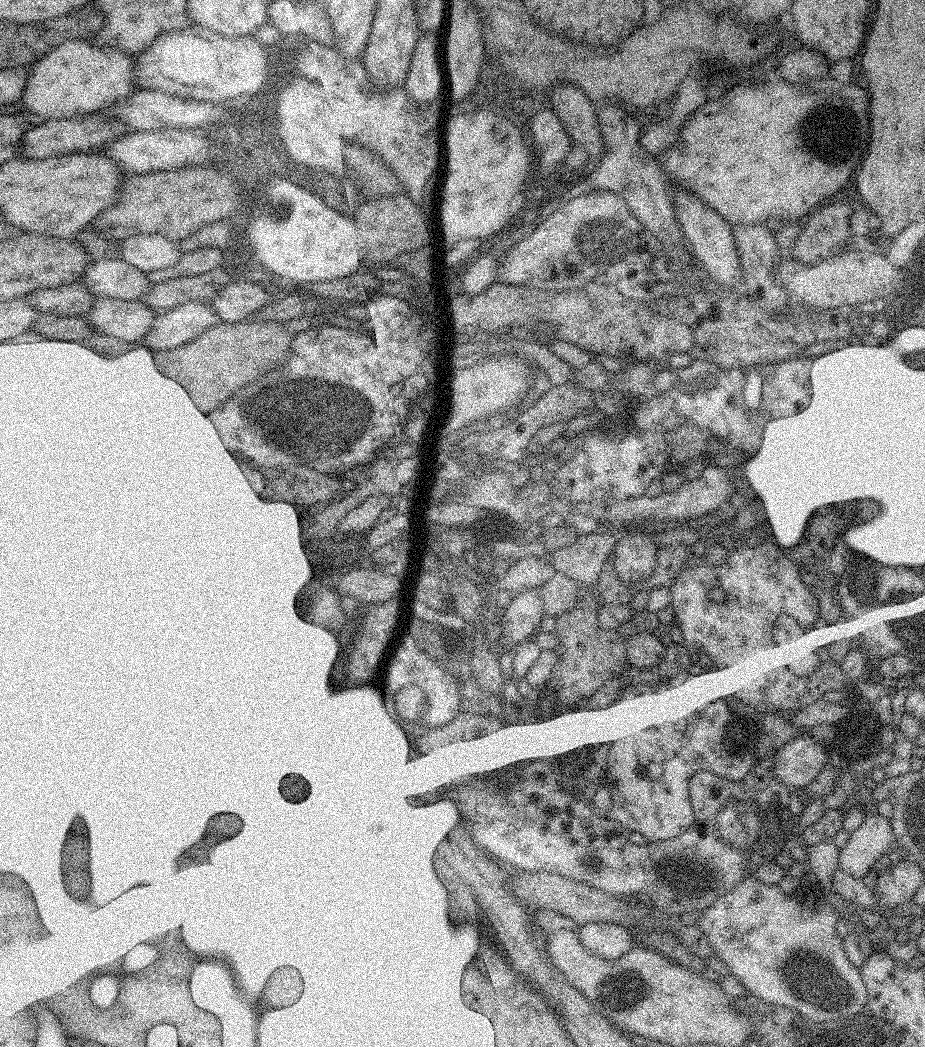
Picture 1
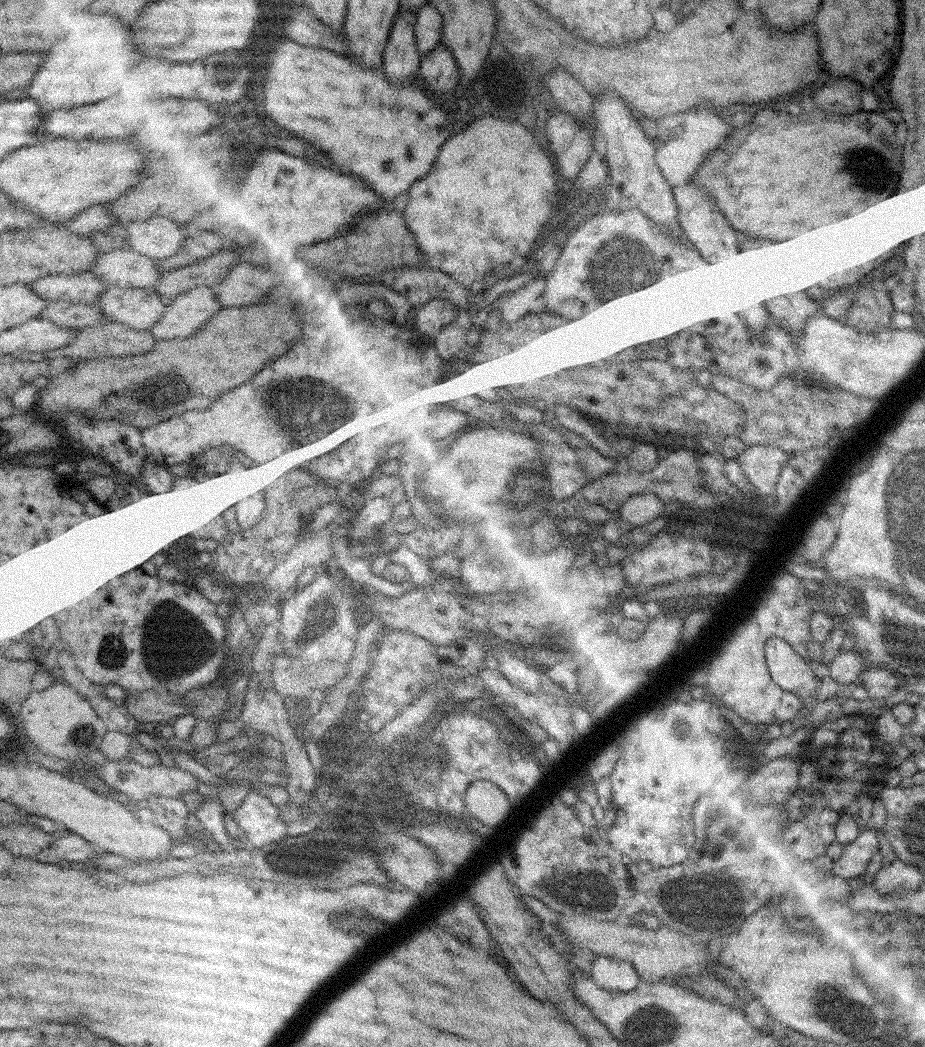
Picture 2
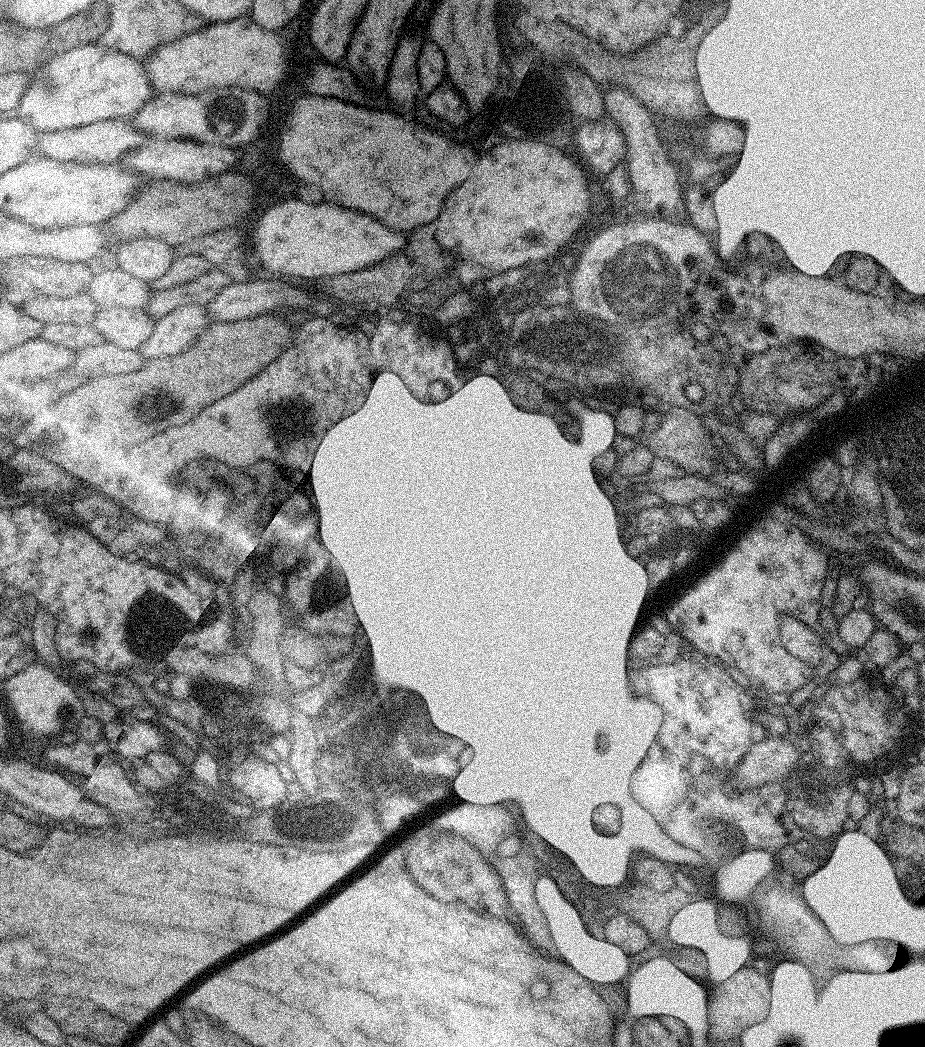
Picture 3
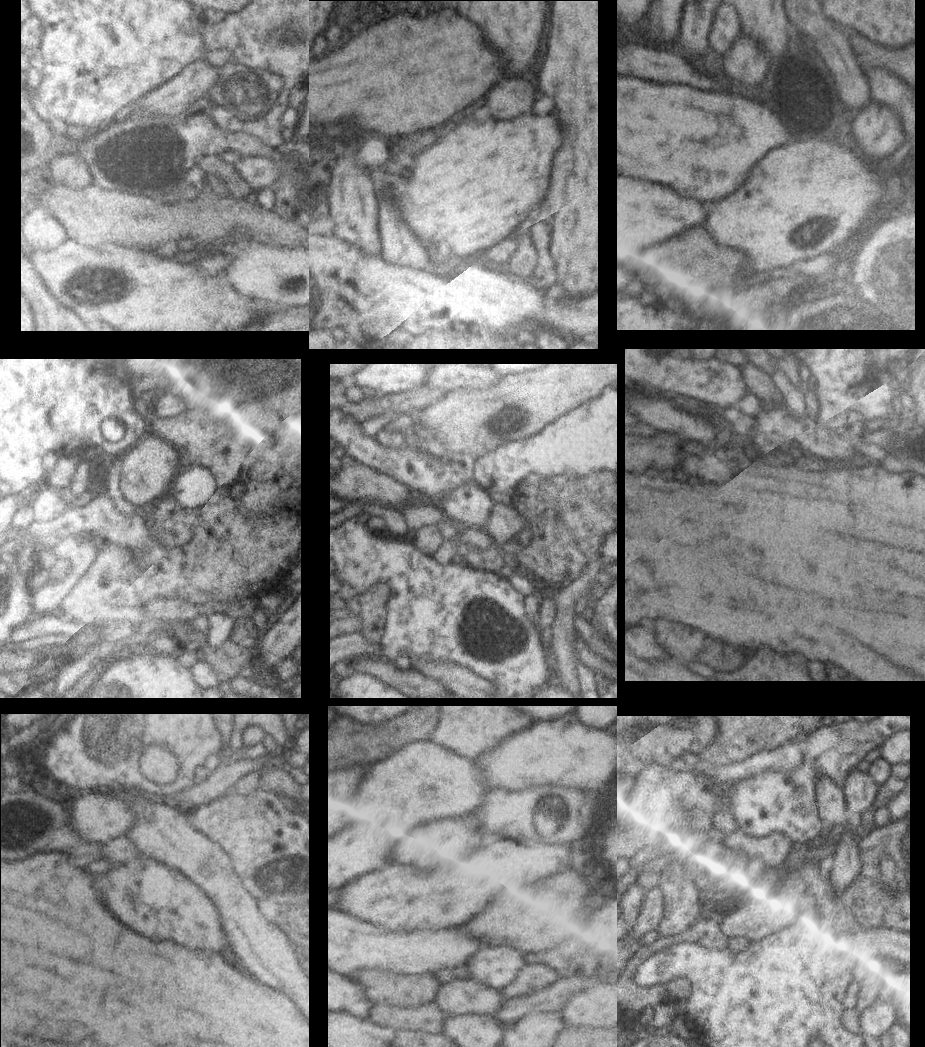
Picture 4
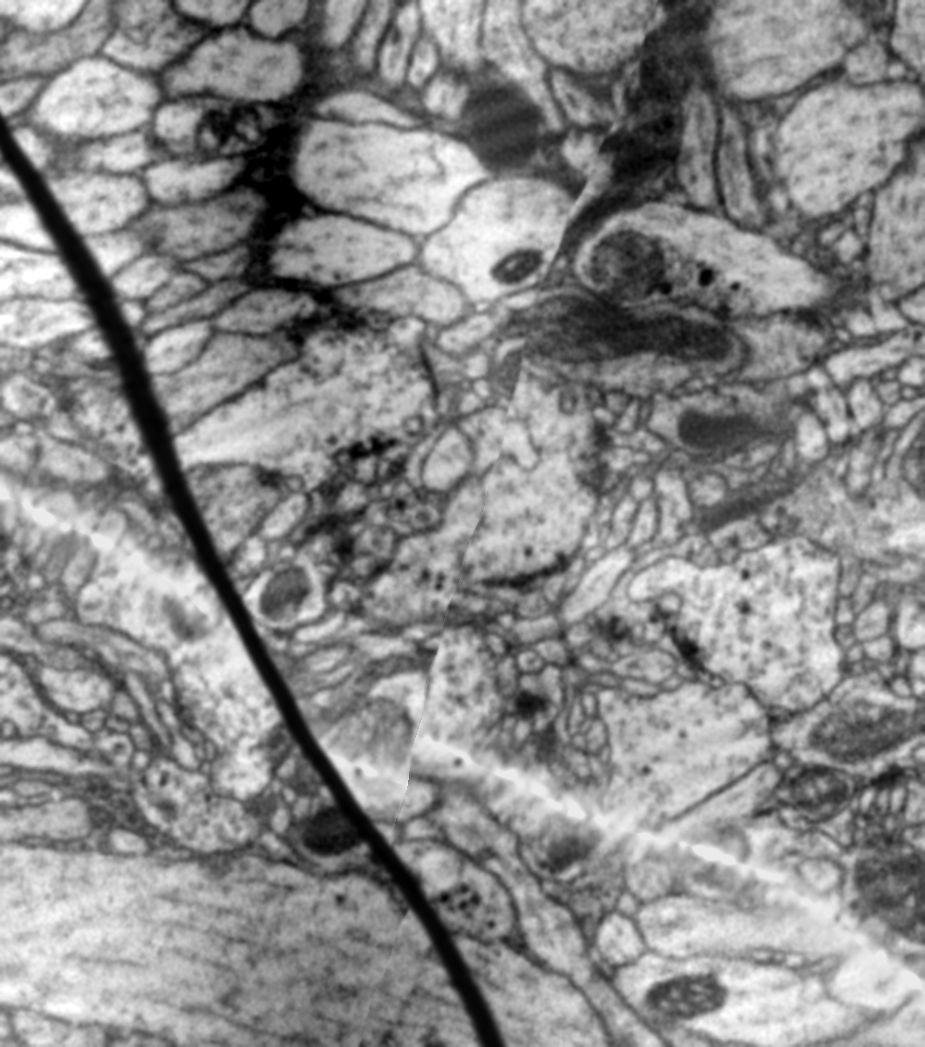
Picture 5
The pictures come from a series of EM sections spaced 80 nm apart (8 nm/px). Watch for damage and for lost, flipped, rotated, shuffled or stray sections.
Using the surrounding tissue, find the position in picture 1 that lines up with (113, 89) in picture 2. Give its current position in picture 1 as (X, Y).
(112, 104)

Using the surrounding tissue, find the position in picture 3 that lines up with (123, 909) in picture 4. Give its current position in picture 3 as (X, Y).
(415, 876)

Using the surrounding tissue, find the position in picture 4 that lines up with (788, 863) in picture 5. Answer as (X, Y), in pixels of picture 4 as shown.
(224, 160)

